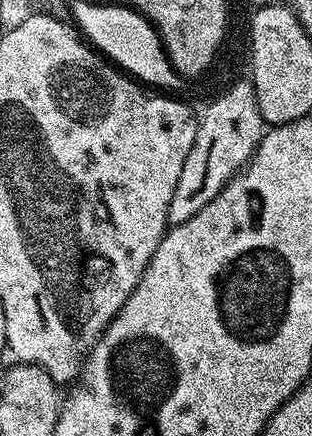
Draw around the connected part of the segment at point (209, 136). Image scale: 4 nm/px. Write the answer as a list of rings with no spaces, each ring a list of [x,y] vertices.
[[[248,79],[231,85],[229,92],[211,101],[205,113],[200,113],[191,154],[187,154],[187,162],[183,162],[179,180],[169,199],[168,223],[173,226],[182,224],[210,204],[226,182],[245,167],[262,135],[263,121]]]

